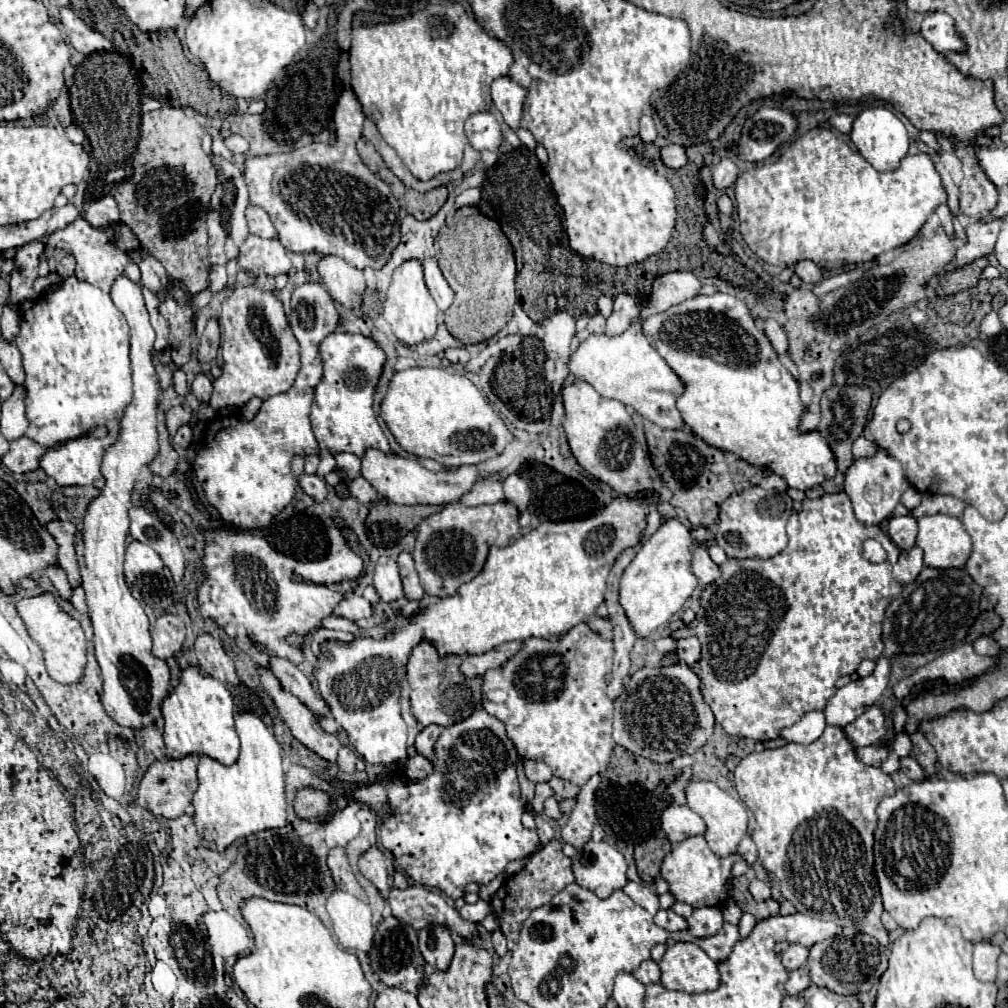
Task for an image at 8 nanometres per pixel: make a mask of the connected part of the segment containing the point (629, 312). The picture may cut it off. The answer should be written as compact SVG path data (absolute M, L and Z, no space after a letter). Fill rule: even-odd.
M618 294L614 300L614 312L606 322L604 334L608 336L618 336L622 334L636 318L640 312L640 302L632 294Z

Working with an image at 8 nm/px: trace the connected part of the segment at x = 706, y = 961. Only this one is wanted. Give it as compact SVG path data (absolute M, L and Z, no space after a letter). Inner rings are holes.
M676 942L660 962L660 984L680 992L708 992L720 986L718 962L712 960L698 944Z

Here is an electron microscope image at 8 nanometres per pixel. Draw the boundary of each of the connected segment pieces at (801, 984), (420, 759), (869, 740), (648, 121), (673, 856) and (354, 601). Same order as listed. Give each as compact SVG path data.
M798 968L798 970L792 970L784 988L786 992L792 996L792 994L800 994L802 990L806 990L810 986L810 976L808 976L808 968Z
M416 754L406 764L406 776L408 778L426 778L430 772L432 772L432 764L422 754Z
M878 706L868 708L856 722L850 722L844 728L844 734L854 746L872 746L880 744L882 736L886 736L886 726L884 726L884 714Z
M642 116L640 122L640 138L644 144L650 144L656 140L656 128L654 128L654 120L650 116Z
M692 836L674 844L672 852L662 862L662 878L670 884L670 894L674 894L678 902L688 902L694 908L722 906L728 900L728 876L736 860L740 860L740 854L718 858L712 854L702 836Z
M348 596L344 598L336 608L334 608L334 616L342 616L348 620L362 620L362 618L370 618L372 616L372 606L366 598L362 596Z

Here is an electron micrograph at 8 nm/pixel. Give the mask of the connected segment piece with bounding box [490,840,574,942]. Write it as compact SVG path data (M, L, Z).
M552 840L548 846L544 846L534 856L530 856L524 870L514 874L512 878L508 878L504 882L504 886L494 894L490 904L492 904L492 912L496 914L496 918L500 922L500 930L504 932L504 936L510 942L518 942L520 928L522 928L524 920L530 916L530 912L548 904L552 900L552 896L556 896L560 890L564 890L572 882L574 882L572 860L564 856L562 844Z

